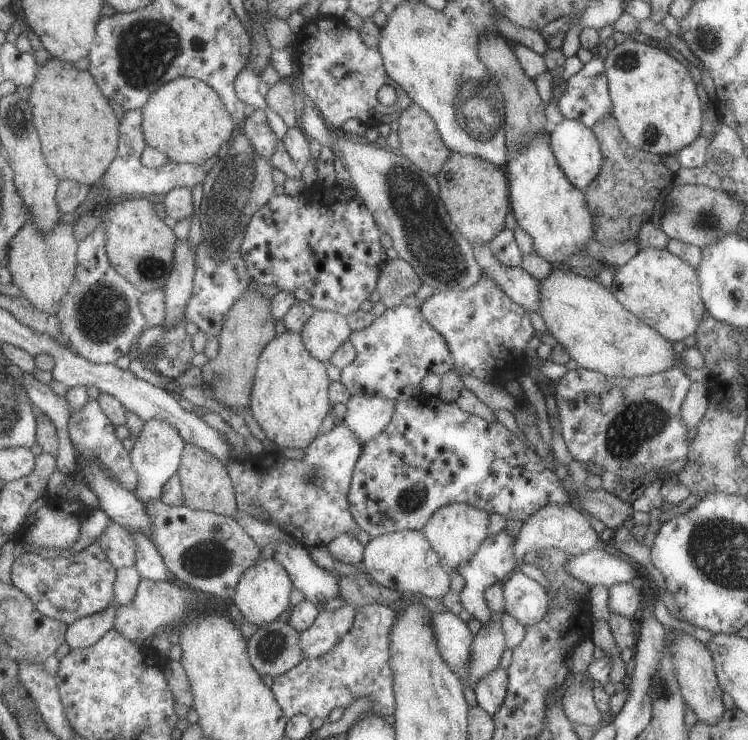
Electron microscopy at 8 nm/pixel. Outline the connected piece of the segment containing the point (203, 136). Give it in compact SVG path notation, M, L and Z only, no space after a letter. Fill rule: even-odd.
M179 77L152 94L151 100L144 106L145 141L153 148L167 154L174 164L191 163L201 166L219 154L225 142L229 142L240 129L233 120L227 105L216 88L195 77Z

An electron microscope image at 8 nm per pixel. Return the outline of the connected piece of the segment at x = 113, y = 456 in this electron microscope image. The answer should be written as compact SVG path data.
M91 399L83 408L73 412L69 421L70 437L77 448L78 456L80 457L83 453L97 455L101 464L120 483L123 483L129 490L136 491L140 483L140 476L138 472L135 472L135 468L131 464L131 454L115 434L116 427L113 421L105 414L104 409L101 408L101 403L97 399Z

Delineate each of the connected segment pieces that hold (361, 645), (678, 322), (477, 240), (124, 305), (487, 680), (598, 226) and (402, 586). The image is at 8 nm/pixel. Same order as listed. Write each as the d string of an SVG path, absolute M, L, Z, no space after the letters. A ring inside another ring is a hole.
M375 603L358 608L357 616L348 635L340 640L333 650L316 659L303 659L295 668L285 674L273 678L272 689L277 702L290 719L297 714L306 714L312 718L327 718L329 712L335 708L345 708L353 704L357 698L369 696L373 701L372 712L377 712L384 716L396 714L396 688L395 673L392 669L392 642L391 632L396 624L397 613L388 605Z
M666 248L640 249L631 260L616 268L609 290L623 308L671 342L694 334L706 313L697 271Z
M451 151L447 162L434 174L439 181L440 199L450 219L472 246L489 242L501 229L509 210L508 178L503 168L473 155Z
M102 215L100 218L101 222L98 229L94 230L85 240L80 241L76 279L68 294L64 296L57 316L62 326L62 332L73 346L70 349L91 362L106 365L115 364L121 356L131 356L132 347L144 333L144 330L149 327L149 324L140 307L142 292L127 278L121 276L120 272L117 272L109 258L106 244L108 236Z
M497 667L483 678L480 678L472 687L476 705L494 715L501 706L508 683L508 674L506 669Z
M612 114L597 121L591 130L603 156L600 171L583 190L593 215L593 240L605 246L627 239L636 240L639 227L651 218L655 202L660 198L659 192L673 184L673 172L665 168L661 156L631 146Z
M420 529L397 531L372 539L366 546L362 566L383 588L395 589L402 594L442 599L451 587L451 576L439 565L439 557Z

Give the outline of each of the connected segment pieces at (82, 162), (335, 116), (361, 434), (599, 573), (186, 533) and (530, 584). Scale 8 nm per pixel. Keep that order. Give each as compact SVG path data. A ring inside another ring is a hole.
M54 57L40 70L32 84L29 102L35 110L35 122L41 132L44 155L60 180L74 180L95 187L112 166L120 150L121 119L111 108L109 97L97 84L93 73L81 71L75 64Z
M318 16L304 24L297 35L296 48L299 60L302 63L302 92L317 106L327 126L341 128L347 120L357 118L366 127L378 127L383 124L385 116L393 114L393 111L401 114L401 112L412 106L413 102L410 94L399 83L395 83L392 76L389 76L380 48L371 48L368 44L365 44L361 33L357 29L350 28L343 17ZM385 84L392 86L397 92L397 99L389 107L383 106L377 98L377 92Z
M352 395L346 402L347 414L343 420L356 432L361 444L379 436L394 417L396 400L371 395Z
M602 547L569 556L564 571L589 588L593 585L609 588L611 585L629 583L637 575L635 566L608 554Z
M163 499L146 504L152 520L152 541L158 546L169 570L183 583L206 595L233 600L237 596L238 584L248 568L261 560L261 547L247 534L232 516L223 516L211 511L196 511L190 506L169 506Z
M521 571L510 573L501 585L504 598L503 612L515 618L524 627L539 622L547 612L548 592Z

